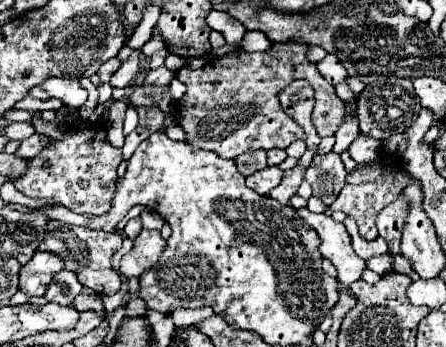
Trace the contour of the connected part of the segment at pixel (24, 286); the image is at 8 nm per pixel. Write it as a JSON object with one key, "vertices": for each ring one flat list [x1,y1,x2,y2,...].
{"vertices":[[36,251,34,257,20,267,20,291,24,291,28,297,44,295,46,285,50,283,54,273,62,269,64,265,54,253]]}

